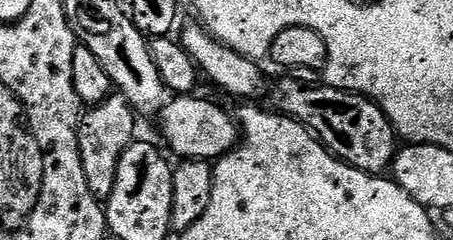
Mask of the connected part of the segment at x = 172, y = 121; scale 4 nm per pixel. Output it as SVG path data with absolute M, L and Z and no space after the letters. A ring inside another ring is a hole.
M173 96L159 111L161 134L165 142L178 155L178 159L204 158L216 160L232 150L239 141L239 126L232 113L198 96Z

